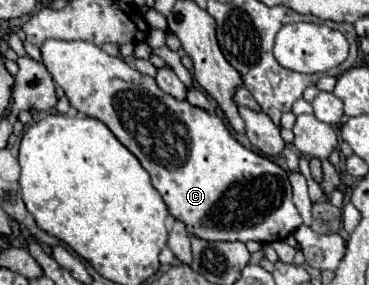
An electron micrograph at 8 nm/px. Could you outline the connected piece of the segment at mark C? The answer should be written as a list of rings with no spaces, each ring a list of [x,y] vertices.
[[[46,39],[40,45],[42,63],[70,99],[70,105],[84,115],[100,119],[116,139],[130,149],[142,167],[150,173],[152,185],[162,195],[170,213],[186,223],[190,235],[206,241],[282,241],[302,225],[302,217],[292,203],[292,187],[288,173],[268,157],[246,149],[226,129],[218,115],[190,105],[186,99],[178,101],[164,93],[152,77],[132,69],[122,57],[110,57],[98,45],[88,41],[60,41]]]

